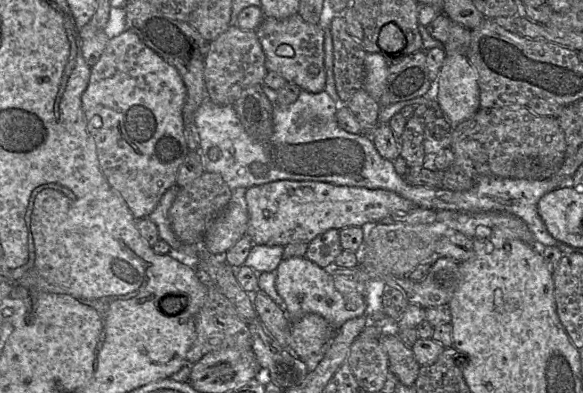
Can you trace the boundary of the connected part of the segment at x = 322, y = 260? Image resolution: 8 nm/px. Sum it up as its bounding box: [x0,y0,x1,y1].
[305,230,343,271]

